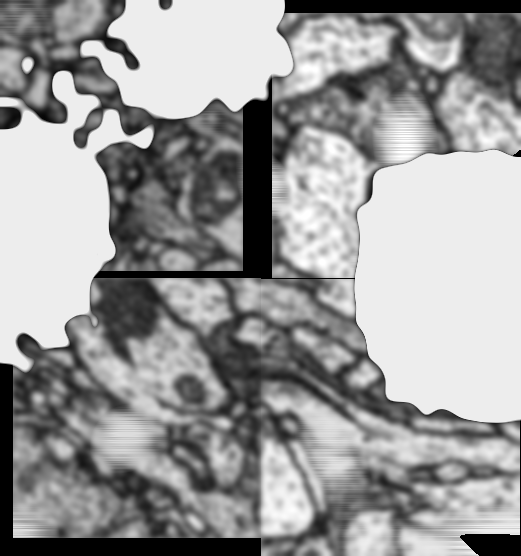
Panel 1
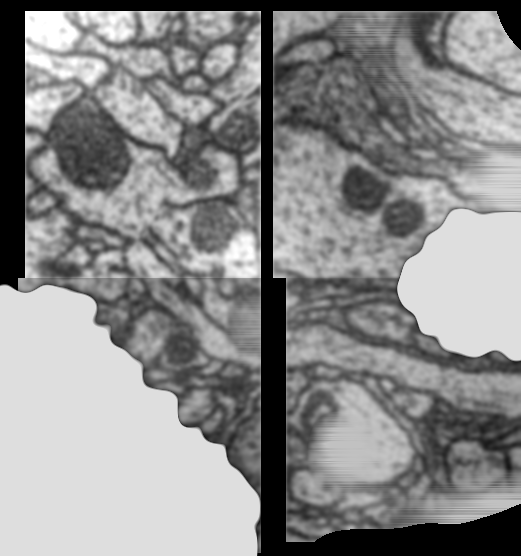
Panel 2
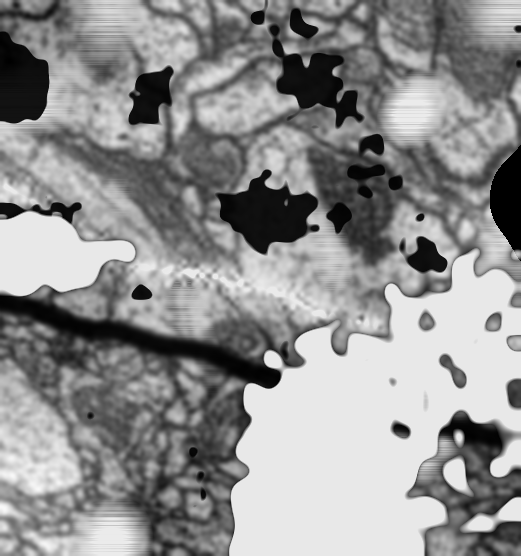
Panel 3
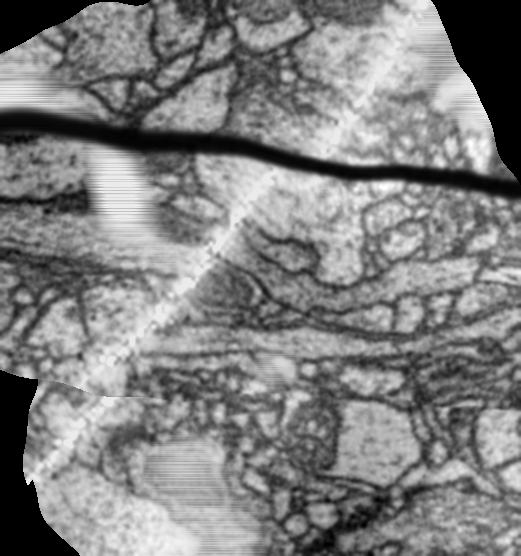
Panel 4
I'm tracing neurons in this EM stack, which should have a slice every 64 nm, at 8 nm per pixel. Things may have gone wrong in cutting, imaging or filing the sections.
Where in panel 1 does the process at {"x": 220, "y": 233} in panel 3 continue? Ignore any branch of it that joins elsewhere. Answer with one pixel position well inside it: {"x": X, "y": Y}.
{"x": 226, "y": 457}

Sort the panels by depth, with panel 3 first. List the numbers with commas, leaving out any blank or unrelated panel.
3, 4, 1, 2

